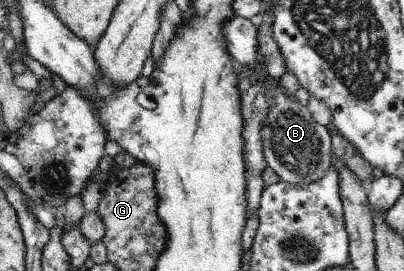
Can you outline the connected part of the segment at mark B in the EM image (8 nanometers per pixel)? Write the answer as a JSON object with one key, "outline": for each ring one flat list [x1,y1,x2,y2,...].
{"outline":[[281,85,273,91,275,103,267,113,267,121,263,123,263,154,267,166,279,176,279,179,291,185,305,187,313,181,325,177,332,157,332,130,320,126,313,121,307,107,303,107,295,95,287,95]]}

